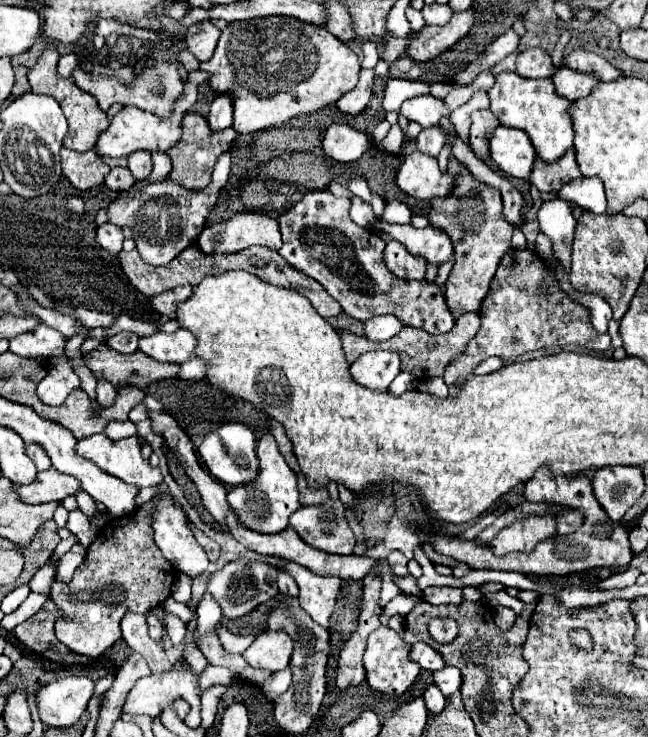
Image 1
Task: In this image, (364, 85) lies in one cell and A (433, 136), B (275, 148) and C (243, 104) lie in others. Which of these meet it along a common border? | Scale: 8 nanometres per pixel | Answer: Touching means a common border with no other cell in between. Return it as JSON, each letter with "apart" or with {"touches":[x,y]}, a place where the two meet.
{"A":"apart","B":{"touches":[338,108]},"C":{"touches":[352,88]}}

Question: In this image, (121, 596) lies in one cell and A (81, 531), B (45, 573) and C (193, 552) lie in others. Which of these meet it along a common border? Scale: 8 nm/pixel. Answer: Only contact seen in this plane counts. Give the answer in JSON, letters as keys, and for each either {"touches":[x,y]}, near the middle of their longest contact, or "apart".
{"A":{"touches":[93,539]},"B":{"touches":[50,588]},"C":{"touches":[155,541]}}

